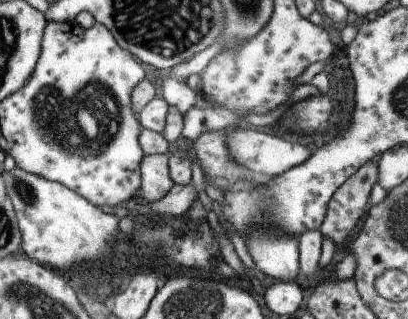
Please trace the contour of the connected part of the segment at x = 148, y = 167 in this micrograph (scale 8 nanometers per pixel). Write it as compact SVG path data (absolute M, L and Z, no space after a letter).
M146 154L141 162L140 193L146 203L154 204L163 199L175 185L170 176L165 154Z

